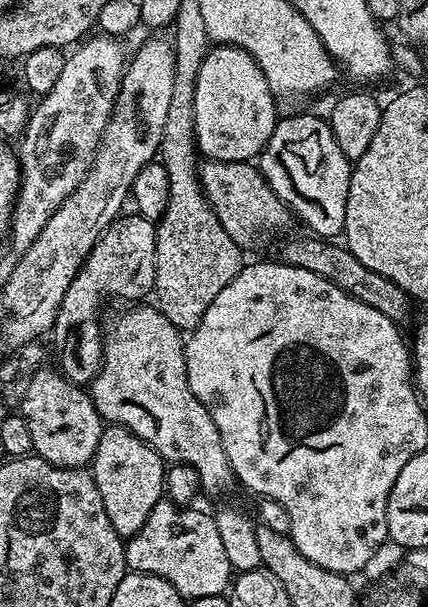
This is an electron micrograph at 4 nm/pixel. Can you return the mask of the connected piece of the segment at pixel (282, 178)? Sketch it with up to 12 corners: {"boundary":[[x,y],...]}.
{"boundary":[[283,117],[260,155],[311,235],[342,234],[352,163],[329,121]]}

